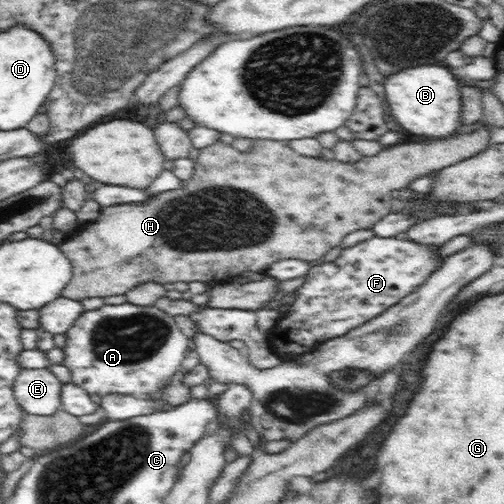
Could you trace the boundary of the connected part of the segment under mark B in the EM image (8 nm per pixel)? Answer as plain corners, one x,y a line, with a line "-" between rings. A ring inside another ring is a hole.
444,64
426,65
402,70
384,81
385,100
391,109
391,117
406,132
428,138
448,138
460,130
463,120
462,82
452,69

